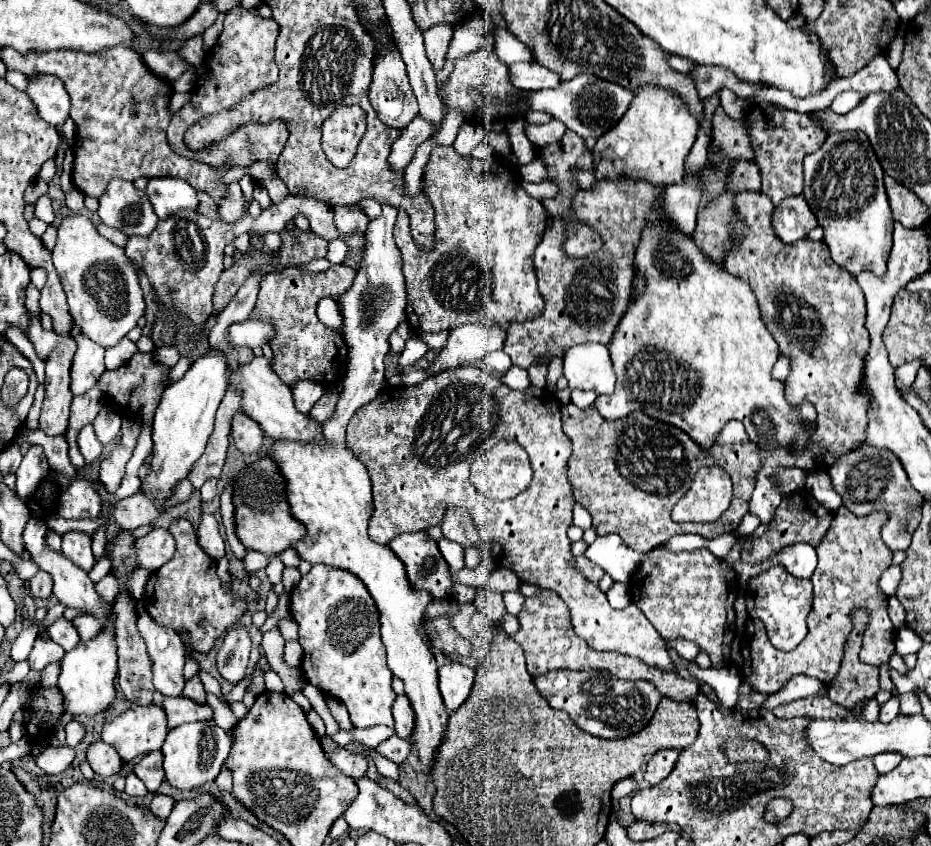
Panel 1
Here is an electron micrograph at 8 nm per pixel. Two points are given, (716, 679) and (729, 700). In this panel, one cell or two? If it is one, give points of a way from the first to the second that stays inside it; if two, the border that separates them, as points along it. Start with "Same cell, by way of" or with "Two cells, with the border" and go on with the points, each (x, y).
Same cell, by way of (727, 688)

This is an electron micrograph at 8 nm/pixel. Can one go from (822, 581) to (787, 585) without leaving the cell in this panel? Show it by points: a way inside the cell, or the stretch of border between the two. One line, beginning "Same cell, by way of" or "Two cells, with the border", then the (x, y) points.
Two cells, with the border (749, 617), (763, 621), (767, 636), (775, 648), (784, 651), (794, 650), (805, 639), (808, 632), (807, 616), (811, 611), (814, 597), (811, 579)

